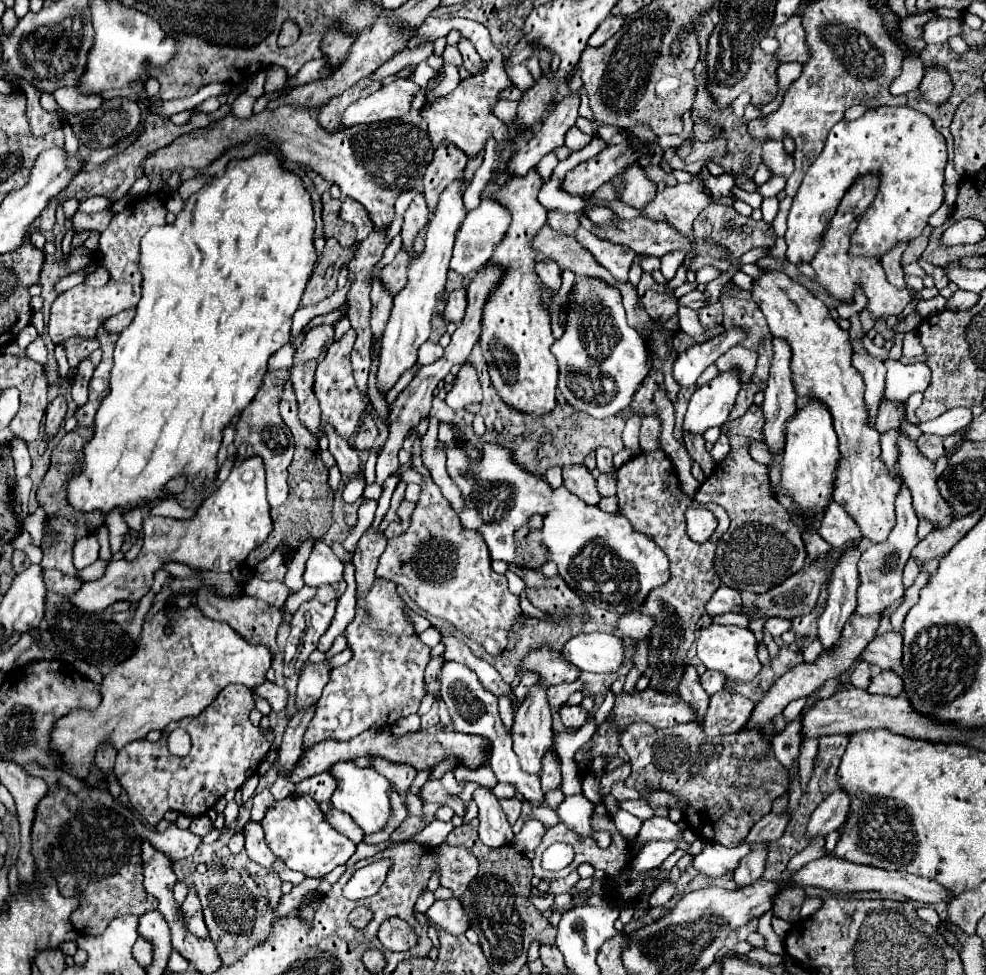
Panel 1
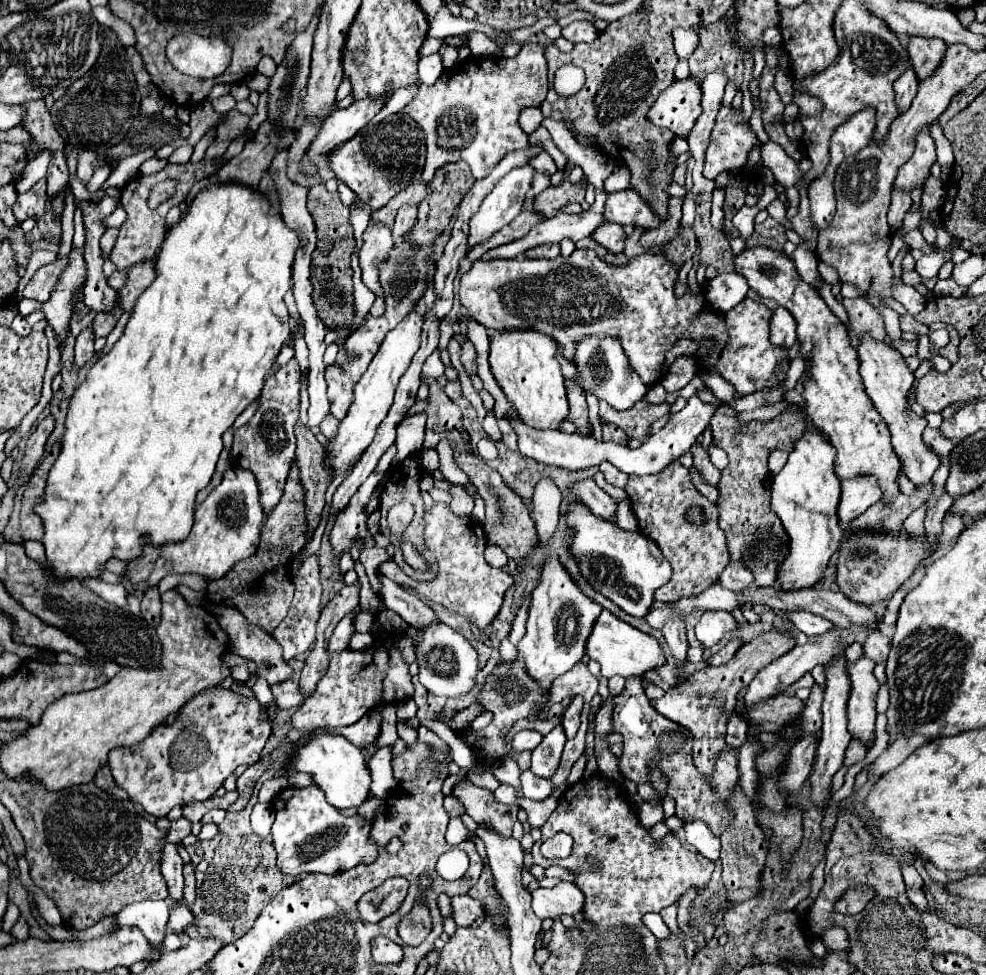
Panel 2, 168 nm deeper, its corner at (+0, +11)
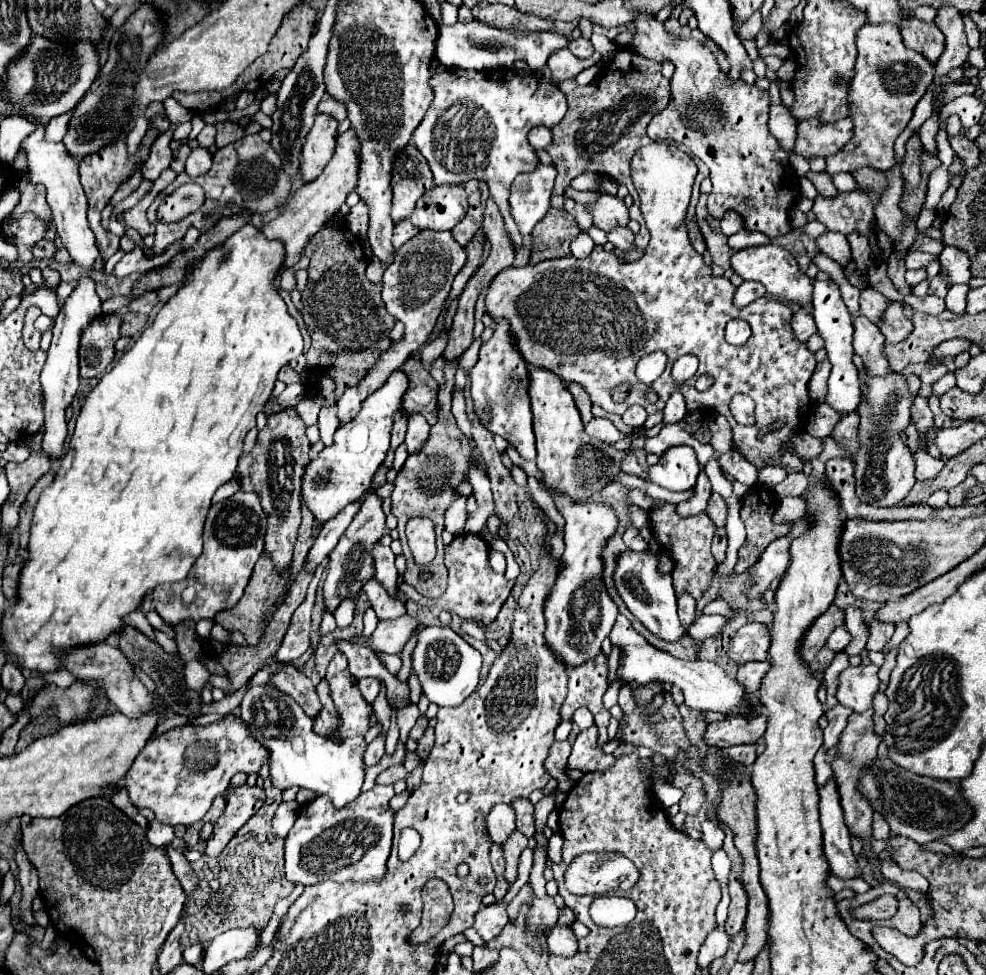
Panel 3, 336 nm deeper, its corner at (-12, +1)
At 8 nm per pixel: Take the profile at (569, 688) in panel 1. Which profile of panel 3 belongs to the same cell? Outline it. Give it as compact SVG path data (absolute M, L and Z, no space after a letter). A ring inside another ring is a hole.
M600 654L600 658L594 658L594 662L586 662L578 666L578 670L570 670L568 678L568 696L562 704L562 718L572 720L572 714L576 708L586 706L594 714L594 724L598 726L598 748L602 748L608 742L608 720L610 712L604 710L602 696L608 690L608 666L606 656Z

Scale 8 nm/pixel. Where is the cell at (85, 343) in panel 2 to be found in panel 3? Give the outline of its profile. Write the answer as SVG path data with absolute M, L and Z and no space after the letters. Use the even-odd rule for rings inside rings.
M100 314L84 332L80 342L82 376L98 376L106 372L114 358L114 342L120 338L118 314Z

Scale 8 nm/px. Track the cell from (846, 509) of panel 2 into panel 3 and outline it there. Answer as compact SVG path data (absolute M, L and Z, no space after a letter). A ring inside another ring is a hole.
M898 372L898 378L862 378L870 390L866 402L860 402L858 406L860 452L856 458L856 494L860 502L870 506L898 506L916 484L912 454L898 438L898 432L904 430L910 422L912 398L906 376Z

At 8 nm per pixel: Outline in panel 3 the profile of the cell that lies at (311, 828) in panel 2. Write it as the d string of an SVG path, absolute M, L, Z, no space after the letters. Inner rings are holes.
M376 784L346 810L334 810L330 800L322 796L304 804L286 836L286 880L304 886L324 880L338 884L380 882L386 876L392 846L394 810L388 806L392 796L392 786Z

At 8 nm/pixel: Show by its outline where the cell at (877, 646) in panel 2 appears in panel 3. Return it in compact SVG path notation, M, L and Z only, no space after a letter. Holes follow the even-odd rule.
M872 620L870 622L870 632L872 632L872 636L868 636L866 650L868 652L884 652L888 642L890 642L890 638L892 638L892 634L894 634L894 626Z

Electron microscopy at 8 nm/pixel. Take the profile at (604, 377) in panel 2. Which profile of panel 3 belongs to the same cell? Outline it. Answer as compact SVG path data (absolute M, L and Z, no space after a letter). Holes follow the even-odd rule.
M630 406L626 412L624 412L624 422L628 426L642 426L646 422L646 410L642 406Z

